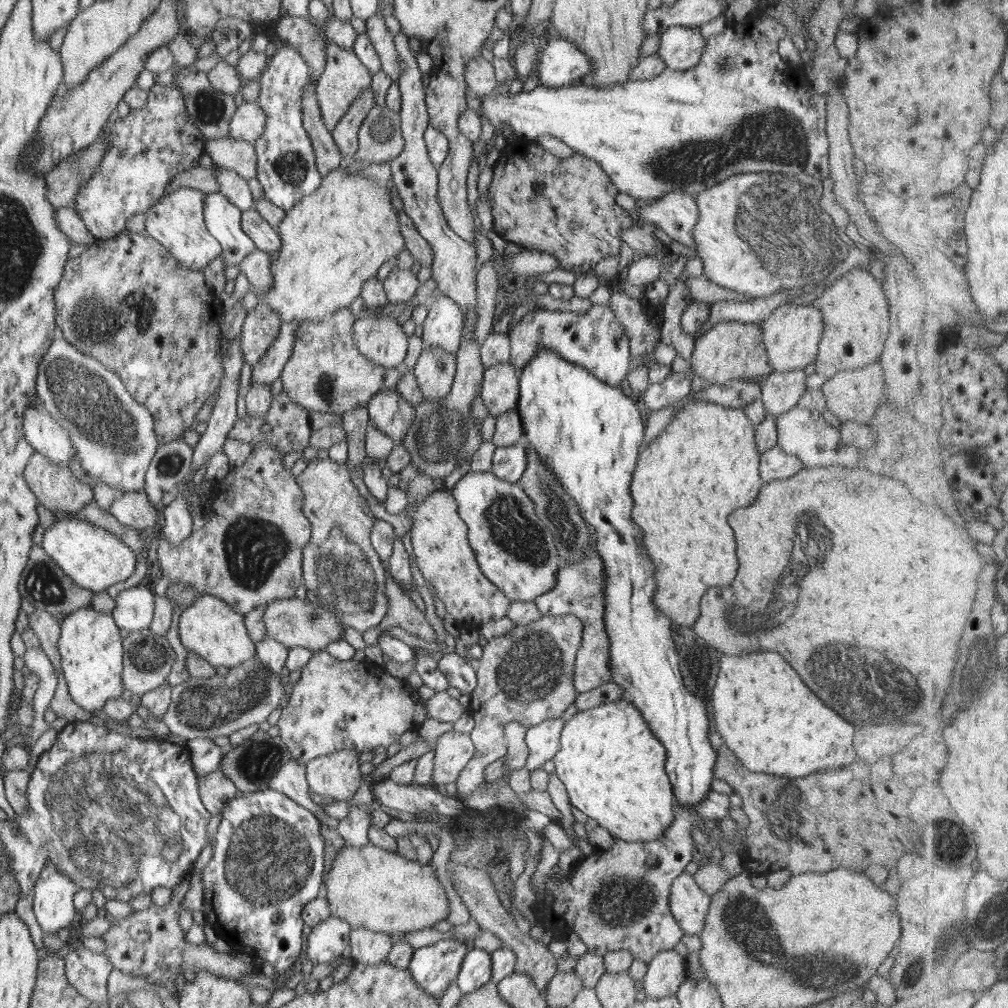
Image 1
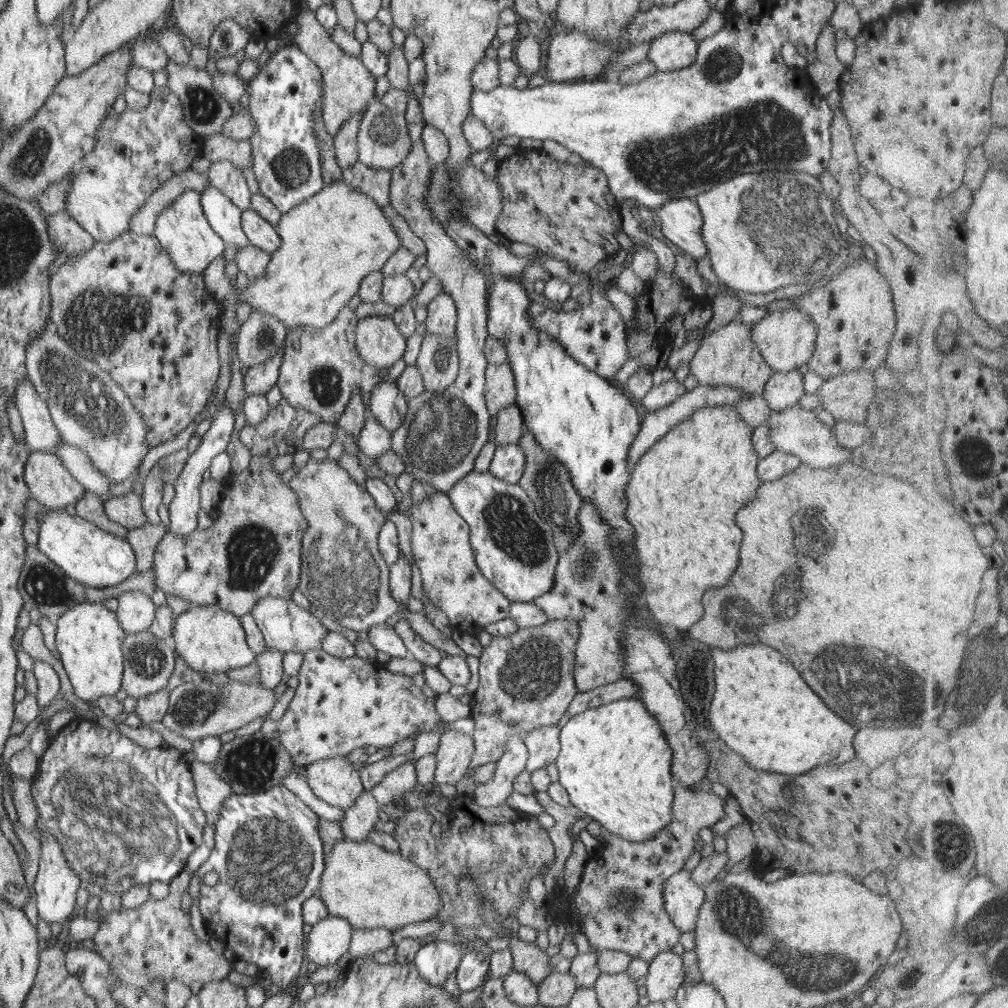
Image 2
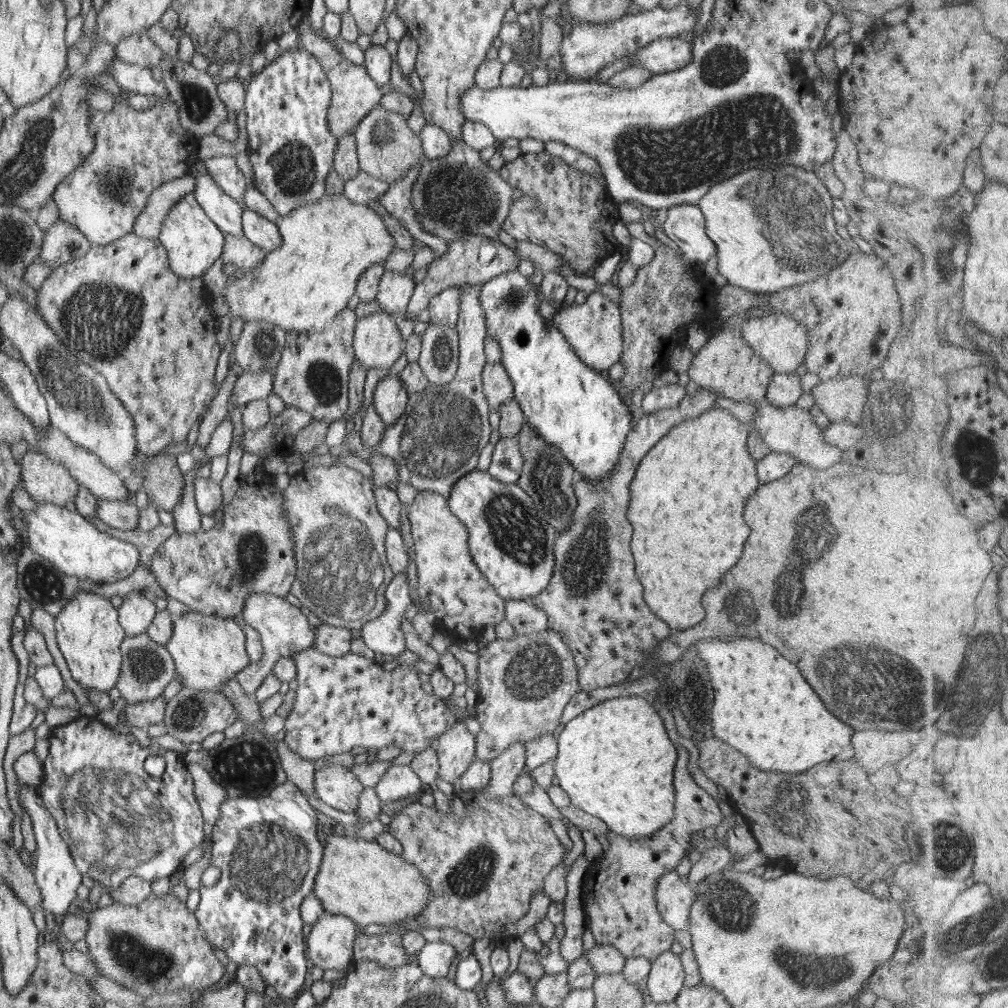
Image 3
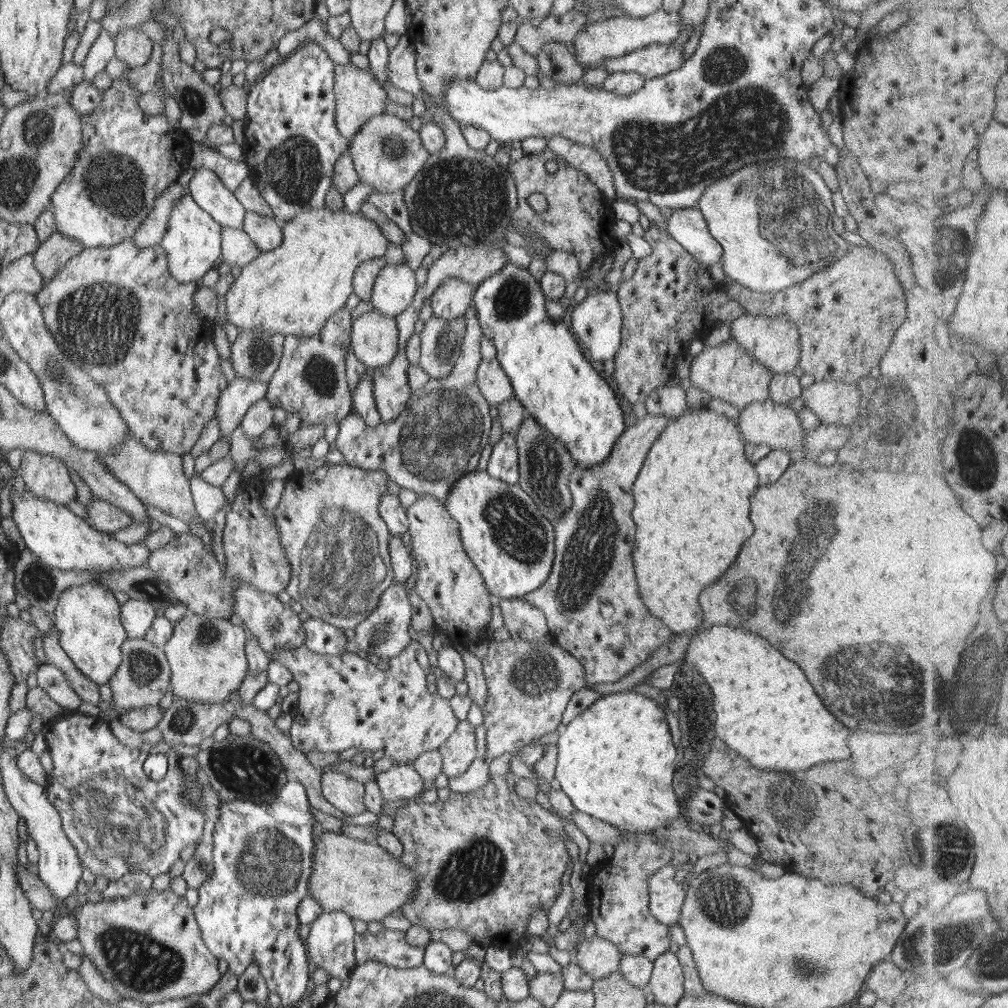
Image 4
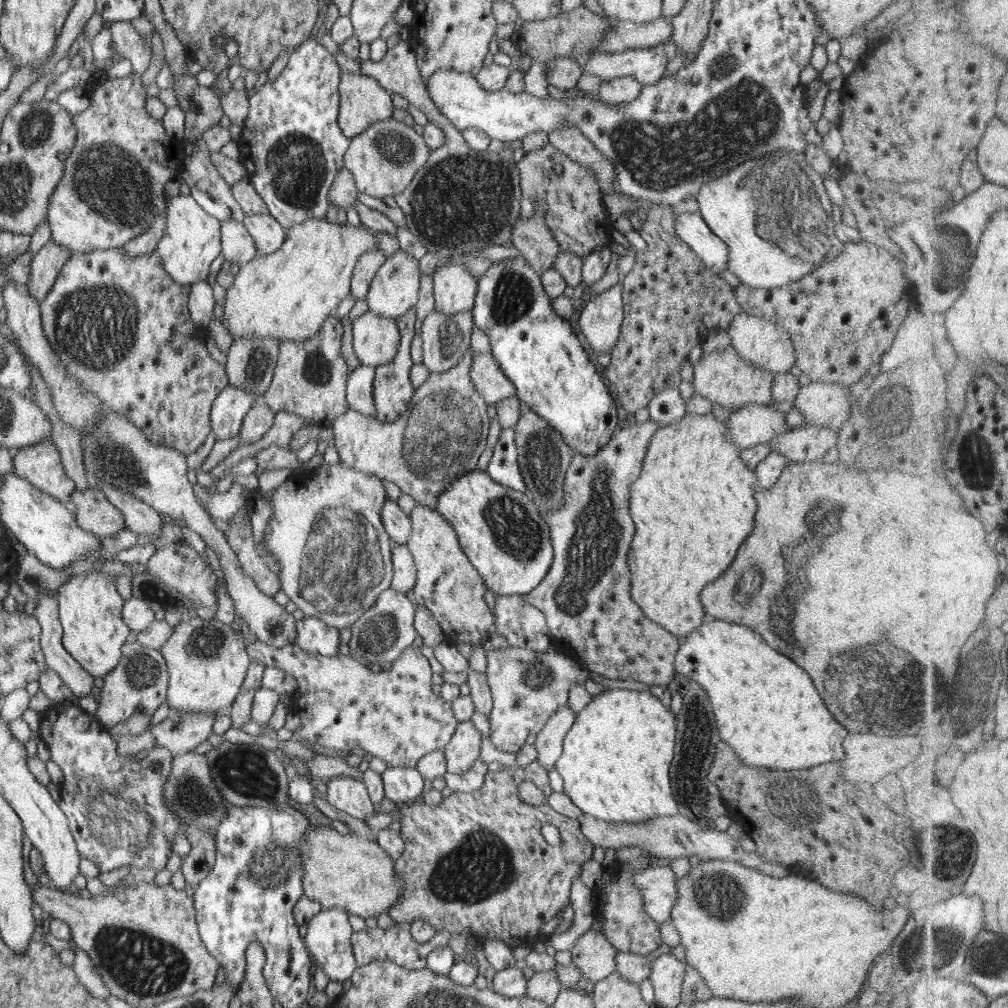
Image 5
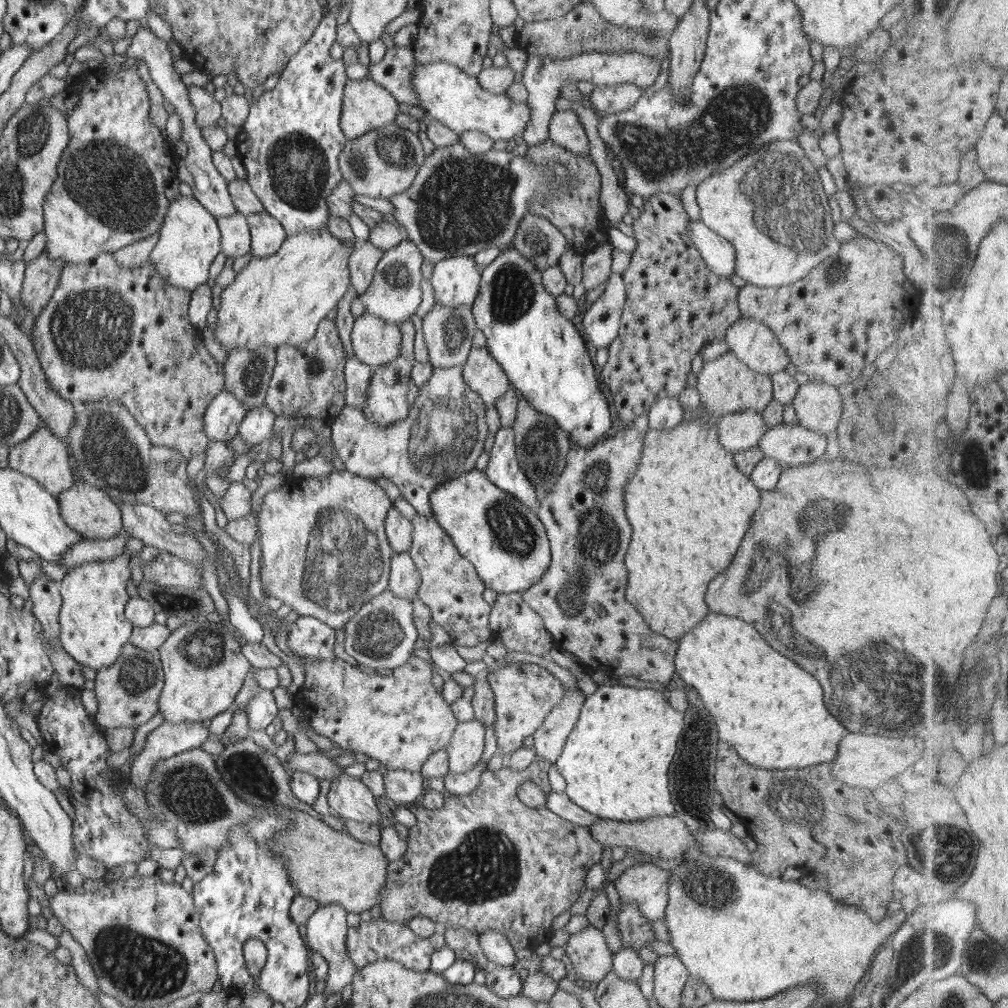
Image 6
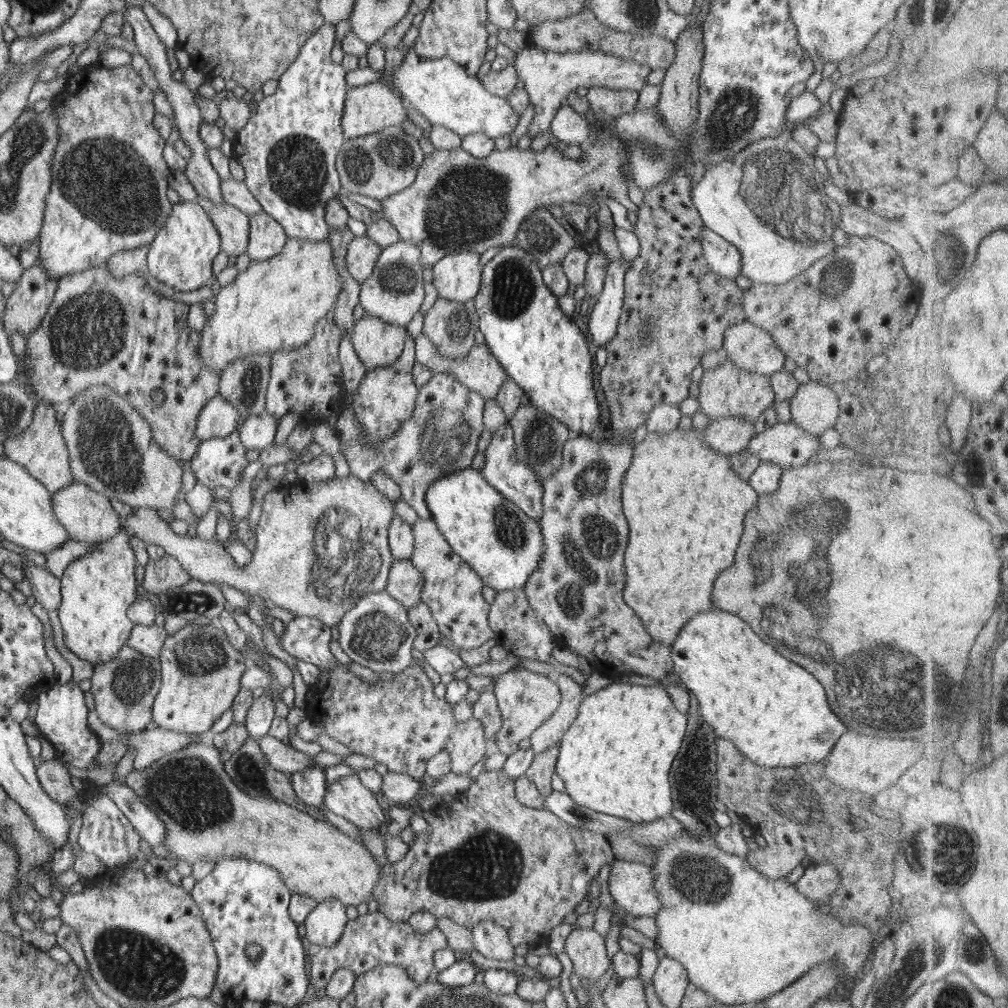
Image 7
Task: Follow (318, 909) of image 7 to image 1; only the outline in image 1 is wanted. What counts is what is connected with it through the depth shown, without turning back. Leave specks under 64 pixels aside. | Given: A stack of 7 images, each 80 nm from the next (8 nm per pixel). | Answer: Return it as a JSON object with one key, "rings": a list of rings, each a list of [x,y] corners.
{"rings":[[[327,917],[311,927],[305,938],[305,957],[314,964],[334,960],[349,946],[350,926],[340,918]]]}

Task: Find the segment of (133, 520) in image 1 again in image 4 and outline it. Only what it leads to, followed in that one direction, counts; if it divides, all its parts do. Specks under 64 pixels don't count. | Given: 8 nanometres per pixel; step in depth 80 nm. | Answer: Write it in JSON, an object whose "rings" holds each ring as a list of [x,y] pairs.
{"rings":[[[92,495],[92,499],[84,506],[85,522],[101,533],[111,534],[117,530],[130,528],[132,517],[124,510]]]}

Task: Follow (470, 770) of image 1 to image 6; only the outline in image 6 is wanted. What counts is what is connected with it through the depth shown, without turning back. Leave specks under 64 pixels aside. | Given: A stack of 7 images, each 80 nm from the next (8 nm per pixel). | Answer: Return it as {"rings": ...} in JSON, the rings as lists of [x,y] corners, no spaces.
{"rings":[[[522,662],[502,665],[495,671],[485,672],[483,675],[494,696],[493,734],[497,743],[496,753],[508,757],[543,723],[551,709],[564,695],[564,686],[543,667]]]}

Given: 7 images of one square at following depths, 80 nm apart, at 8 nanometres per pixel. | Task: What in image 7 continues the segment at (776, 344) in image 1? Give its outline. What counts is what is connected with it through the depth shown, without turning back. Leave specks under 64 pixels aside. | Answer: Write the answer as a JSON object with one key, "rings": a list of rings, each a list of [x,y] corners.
{"rings":[[[746,320],[724,331],[722,348],[735,366],[755,374],[769,376],[781,370],[785,360],[769,333]]]}

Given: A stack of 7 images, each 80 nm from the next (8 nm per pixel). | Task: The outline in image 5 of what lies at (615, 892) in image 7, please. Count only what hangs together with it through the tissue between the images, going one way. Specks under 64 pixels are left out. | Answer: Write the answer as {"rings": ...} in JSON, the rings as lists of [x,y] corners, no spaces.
{"rings":[[[647,866],[638,870],[631,881],[640,892],[642,909],[655,923],[670,920],[670,910],[676,903],[676,879],[669,866]]]}

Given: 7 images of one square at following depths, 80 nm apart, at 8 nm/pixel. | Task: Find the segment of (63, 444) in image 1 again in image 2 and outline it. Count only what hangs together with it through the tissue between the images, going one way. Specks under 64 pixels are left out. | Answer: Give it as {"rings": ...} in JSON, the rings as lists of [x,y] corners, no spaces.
{"rings":[[[23,380],[15,388],[15,408],[19,411],[25,446],[30,451],[53,453],[62,441],[60,433],[52,423],[45,400],[37,394],[31,381]]]}

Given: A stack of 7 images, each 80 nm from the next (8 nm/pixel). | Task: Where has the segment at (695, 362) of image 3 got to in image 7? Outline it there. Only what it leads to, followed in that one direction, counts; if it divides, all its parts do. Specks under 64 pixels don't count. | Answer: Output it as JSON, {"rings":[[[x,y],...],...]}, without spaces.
{"rings":[[[728,359],[716,367],[704,370],[698,387],[698,408],[711,420],[725,416],[740,416],[754,422],[757,416],[775,401],[768,376],[743,370]]]}

